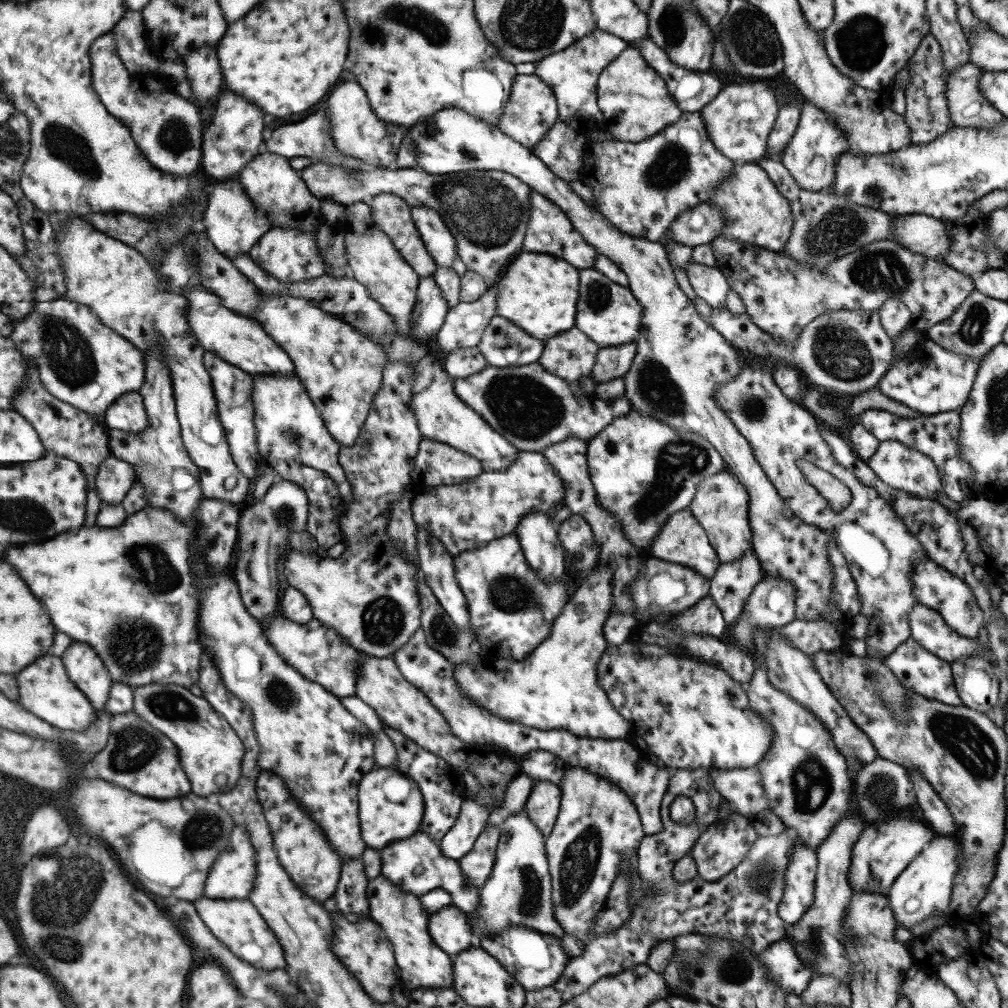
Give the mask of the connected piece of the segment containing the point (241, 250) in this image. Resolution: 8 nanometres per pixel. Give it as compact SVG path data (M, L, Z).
M235 177L215 181L211 187L206 196L206 209L201 218L206 237L216 251L228 258L248 254L248 250L257 240L272 228L270 218L262 210L254 207Z

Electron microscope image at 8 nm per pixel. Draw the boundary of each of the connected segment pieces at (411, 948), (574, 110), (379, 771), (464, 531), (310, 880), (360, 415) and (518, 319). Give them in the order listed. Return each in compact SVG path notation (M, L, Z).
M382 875L368 880L365 892L367 896L369 918L375 921L384 932L391 945L400 980L409 990L417 988L452 988L452 956L447 956L435 946L429 938L427 921L429 914L423 911L419 897L399 890Z
M592 30L588 35L578 38L562 51L544 56L536 62L534 74L553 91L556 98L558 120L563 121L578 135L589 136L603 125L601 111L596 105L596 84L599 73L619 56L629 44L618 36Z
M373 768L357 783L358 819L362 842L371 849L381 850L419 831L424 809L419 787L395 768Z
M518 451L517 458L505 470L482 471L465 483L445 484L418 490L413 502L410 503L412 521L440 540L446 551L454 557L460 552L479 548L490 540L513 533L519 519L533 510L546 513L553 506L563 503L563 484L562 478L541 452Z
M270 770L261 771L255 781L255 792L261 810L271 830L273 849L281 866L289 872L293 884L315 903L322 904L332 897L340 876L341 859L335 848L327 843L327 838L310 816L296 804L284 787L284 782Z
M256 291L260 298L255 320L283 349L295 367L296 378L319 412L325 429L335 442L351 446L365 422L375 393L381 385L385 349L345 322L323 312L310 300L293 296L271 296Z
M521 252L509 266L505 266L497 284L496 314L511 320L529 336L544 341L573 326L579 280L577 268L569 266L567 262L547 254Z

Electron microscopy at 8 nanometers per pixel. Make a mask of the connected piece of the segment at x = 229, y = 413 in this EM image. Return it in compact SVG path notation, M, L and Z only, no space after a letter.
M211 352L203 354L203 367L207 371L207 375L210 376L219 423L223 428L232 461L242 472L242 475L250 479L254 476L258 457L255 442L255 425L253 425L253 407L250 398L253 378L251 375L246 375L246 372L237 369L234 365L219 360Z

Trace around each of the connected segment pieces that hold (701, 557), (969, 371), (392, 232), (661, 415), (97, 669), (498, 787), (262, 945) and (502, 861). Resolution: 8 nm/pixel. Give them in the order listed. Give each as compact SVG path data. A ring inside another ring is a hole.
M688 508L674 512L669 516L660 528L658 535L652 539L647 554L651 556L651 560L659 559L690 568L707 579L712 578L721 563L713 547L709 544L706 532Z
M931 339L924 341L923 346L923 353L919 358L913 358L911 363L902 357L895 358L877 384L879 392L921 415L937 415L960 409L967 402L979 361L973 360L973 357L945 352Z
M377 194L371 200L370 213L376 227L389 237L415 274L421 278L432 276L437 266L415 230L410 206L399 196Z
M442 108L421 122L416 122L405 130L407 139L412 142L416 166L432 175L461 173L463 171L495 170L512 174L531 190L542 194L547 200L556 204L572 224L572 227L592 246L597 253L606 256L624 272L627 277L627 288L638 300L642 308L635 338L635 356L625 375L621 377L624 385L624 396L630 408L643 416L657 420L673 429L693 433L703 437L720 454L726 464L725 470L731 473L742 484L748 495L748 525L751 530L750 546L759 561L761 570L767 576L788 580L795 589L794 618L797 620L817 621L820 614L828 608L834 576L831 563L827 558L828 537L820 528L805 524L799 520L777 495L775 488L765 476L762 468L756 463L749 443L739 435L731 420L725 416L715 400L715 389L723 383L733 381L739 373L739 356L713 327L699 317L693 308L693 302L679 289L671 265L666 257L666 250L659 241L651 242L635 238L631 234L615 230L603 218L600 212L575 195L567 181L551 173L539 158L522 144L503 134L496 126L487 124L458 108Z
M71 641L60 661L69 680L87 697L94 710L104 710L112 680L95 651L84 642Z
M363 655L358 660L356 670L358 671L355 677L354 695L370 706L381 722L399 731L427 752L442 758L459 772L469 771L479 784L485 784L484 787L491 785L494 796L493 808L500 805L509 780L519 772L518 758L513 757L505 749L496 749L491 745L473 745L453 736L441 713L420 690L401 676L391 656L377 658ZM466 764L470 764L470 768L464 768Z
M199 897L193 900L197 916L203 920L203 924L211 930L213 936L217 936L219 942L227 946L229 952L239 956L239 960L245 960L249 966L257 970L285 970L281 945L275 935L267 930L263 918L255 911L249 900L209 900L207 897Z
M524 809L518 814L508 816L498 830L493 867L485 884L478 890L479 904L473 913L465 914L473 936L479 943L482 936L498 934L500 930L507 930L510 926L527 926L541 934L559 939L564 932L555 922L552 913L550 877L543 835L527 818Z

